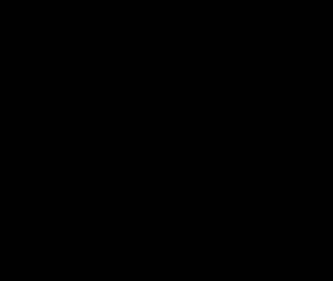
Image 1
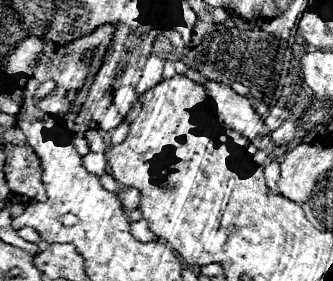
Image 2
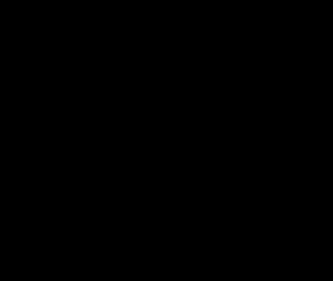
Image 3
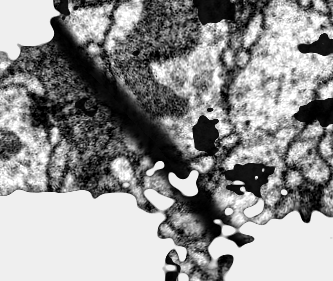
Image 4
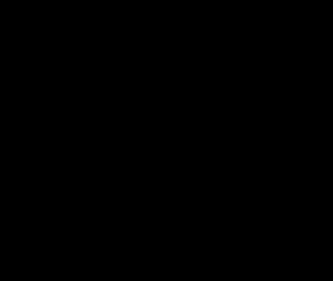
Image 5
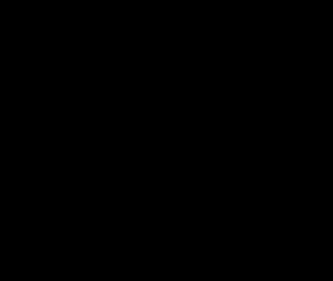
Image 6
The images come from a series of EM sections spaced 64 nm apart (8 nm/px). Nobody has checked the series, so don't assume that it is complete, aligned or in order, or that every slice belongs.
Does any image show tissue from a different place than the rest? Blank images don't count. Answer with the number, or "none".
none

